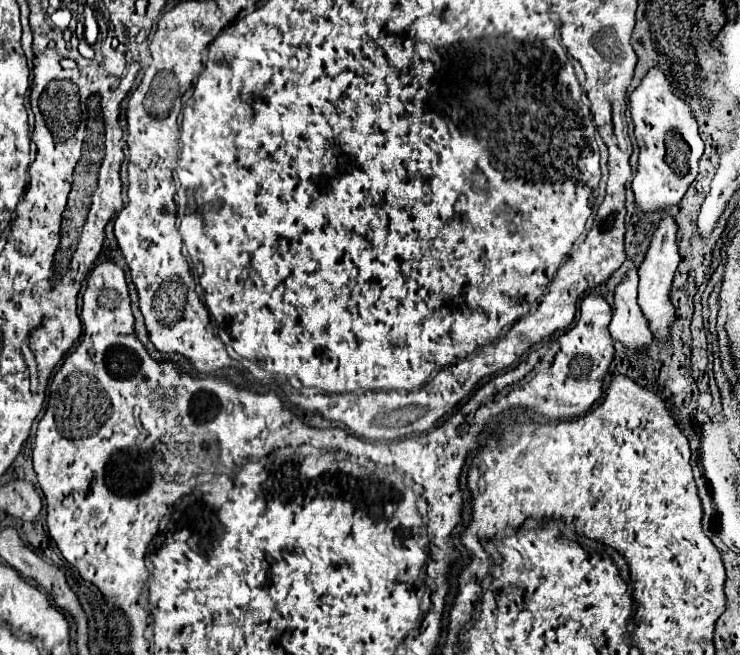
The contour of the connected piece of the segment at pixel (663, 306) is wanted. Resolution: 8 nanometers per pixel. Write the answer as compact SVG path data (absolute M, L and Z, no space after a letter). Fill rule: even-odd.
M664 215L652 235L652 241L650 241L650 247L646 251L646 259L644 263L640 265L638 269L638 275L640 275L640 287L638 287L638 303L644 311L644 315L648 317L650 321L650 329L652 333L666 341L668 335L670 335L670 327L674 323L674 307L670 303L670 287L672 287L672 277L676 273L676 267L680 263L680 253L678 253L678 243L676 243L676 231L678 231L678 225L676 225L676 219L672 215Z

